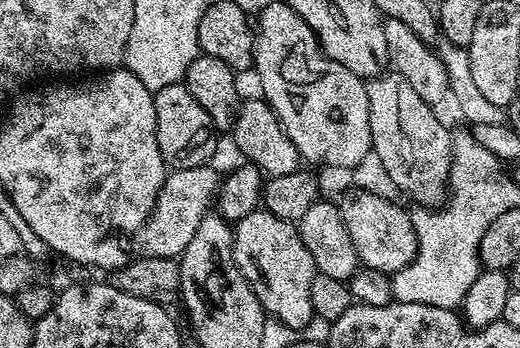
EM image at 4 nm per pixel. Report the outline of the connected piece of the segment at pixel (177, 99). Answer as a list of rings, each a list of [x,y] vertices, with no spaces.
[[[177,82],[168,88],[160,88],[154,94],[156,108],[156,140],[167,167],[183,170],[207,165],[211,161],[214,149],[218,146],[219,135],[216,133],[212,120],[196,99],[192,92],[182,83]]]

